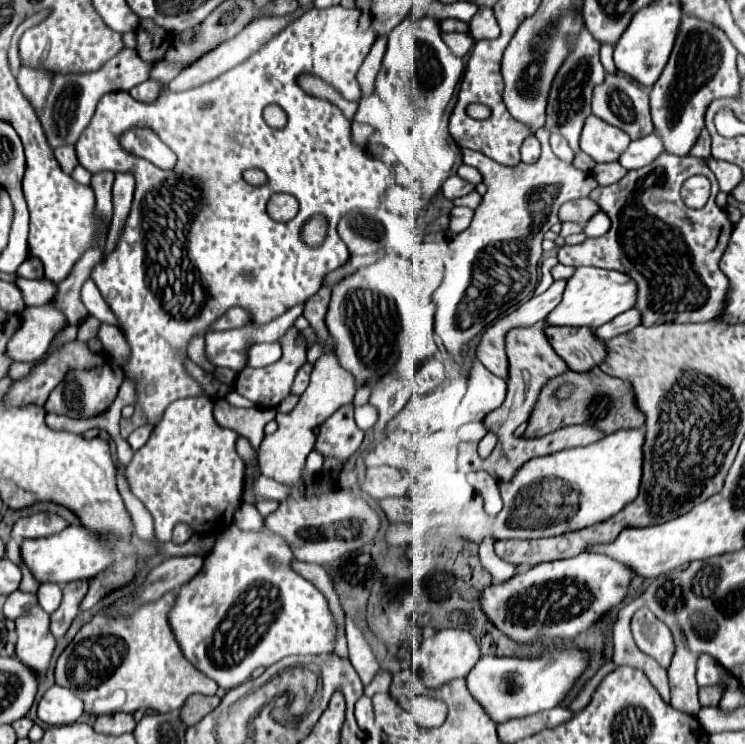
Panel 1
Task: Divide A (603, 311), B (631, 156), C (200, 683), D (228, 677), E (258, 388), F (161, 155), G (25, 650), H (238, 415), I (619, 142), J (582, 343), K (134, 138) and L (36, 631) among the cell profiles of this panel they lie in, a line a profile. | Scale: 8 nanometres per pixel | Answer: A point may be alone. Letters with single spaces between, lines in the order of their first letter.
A
B
C
D
E
F K
G L
H
I
J

